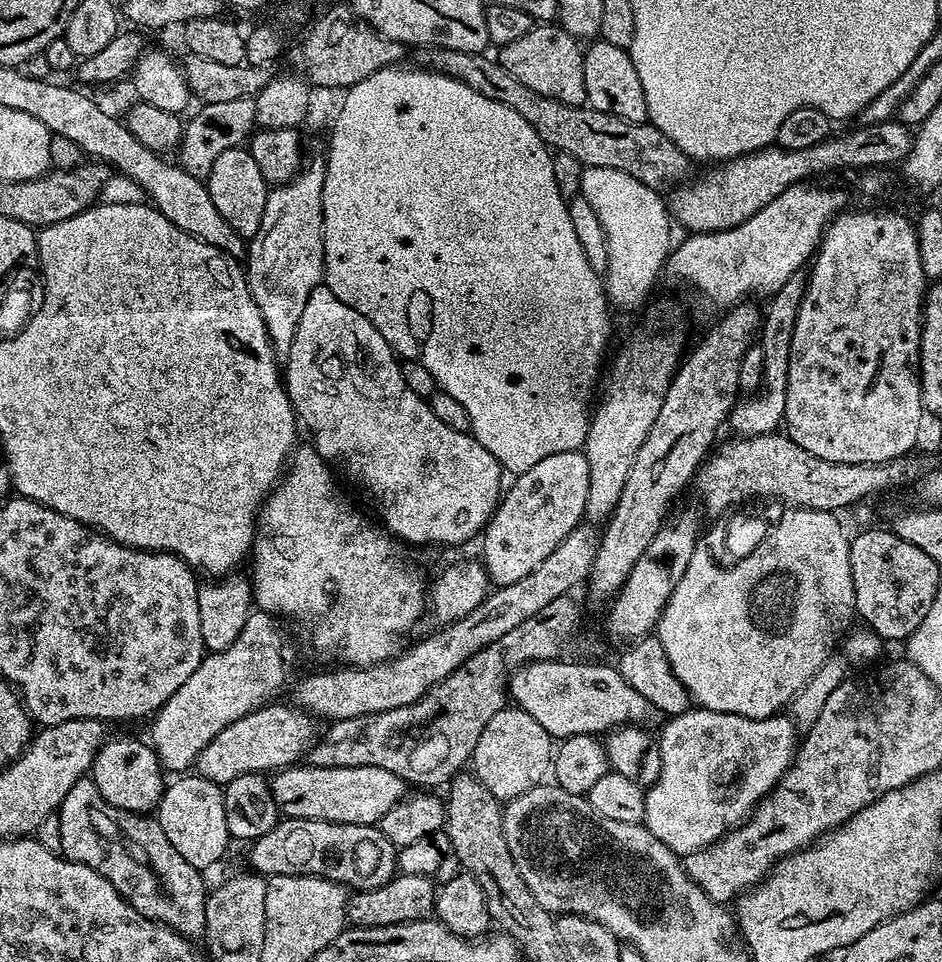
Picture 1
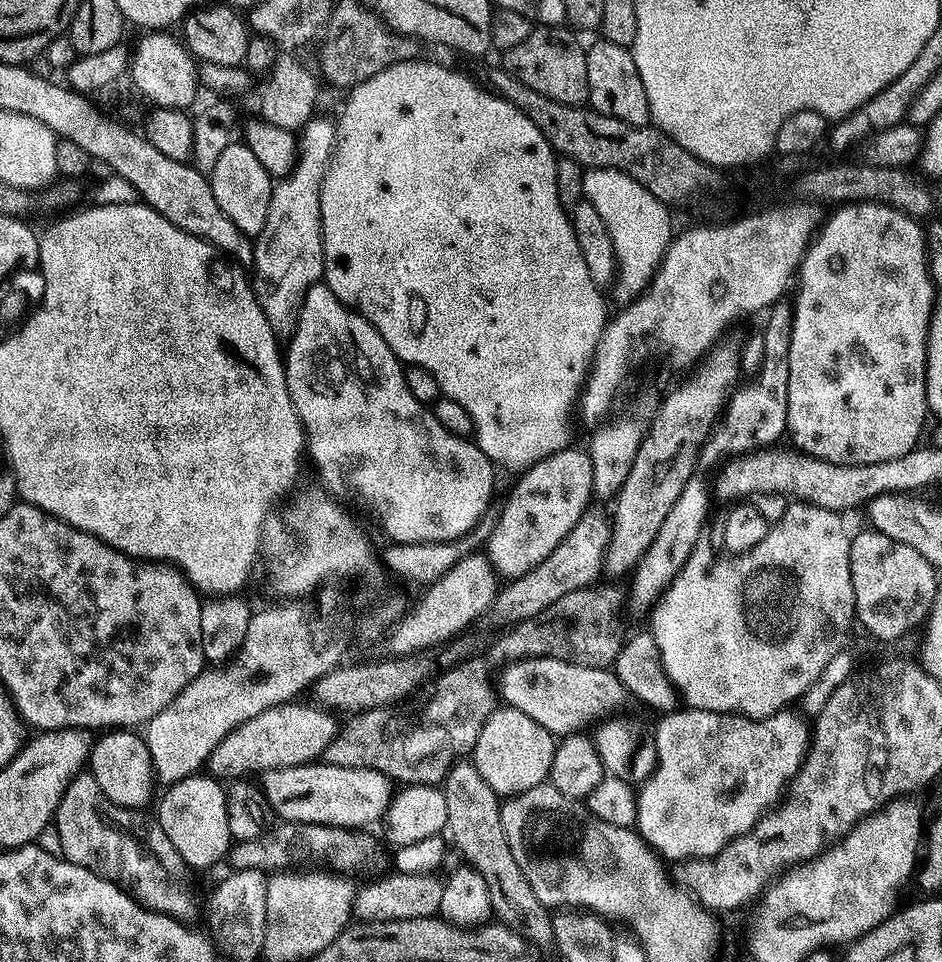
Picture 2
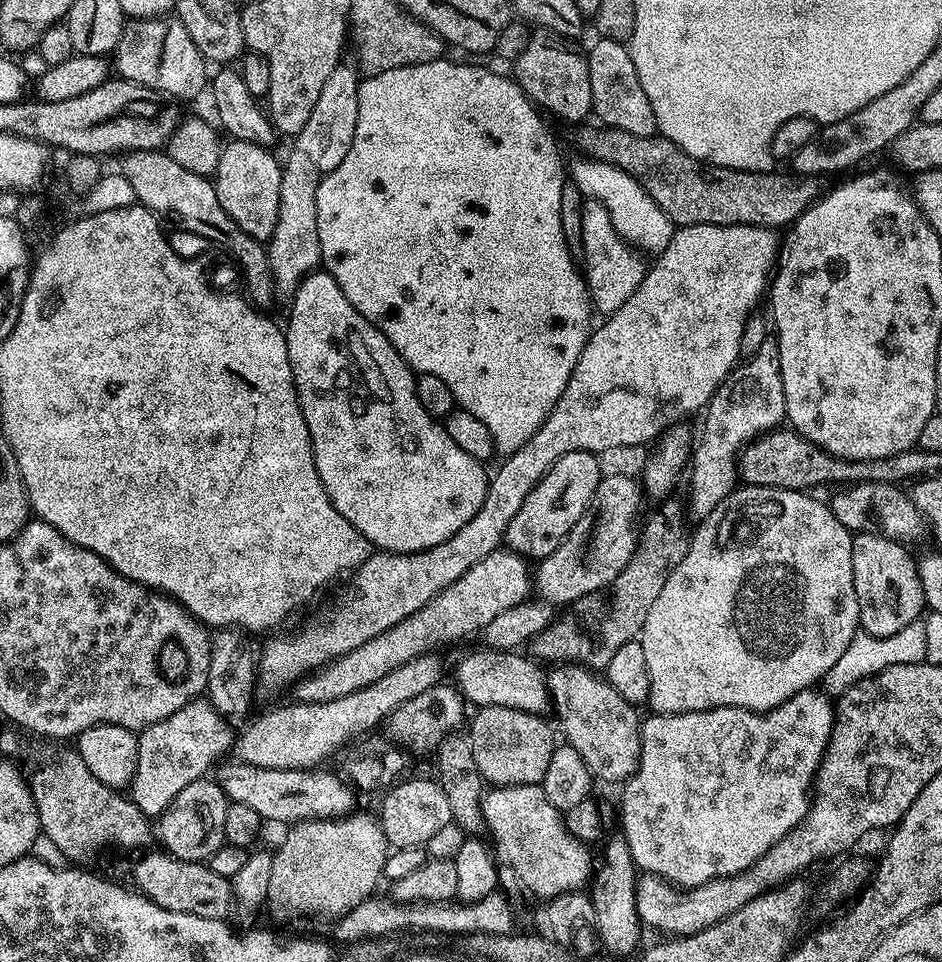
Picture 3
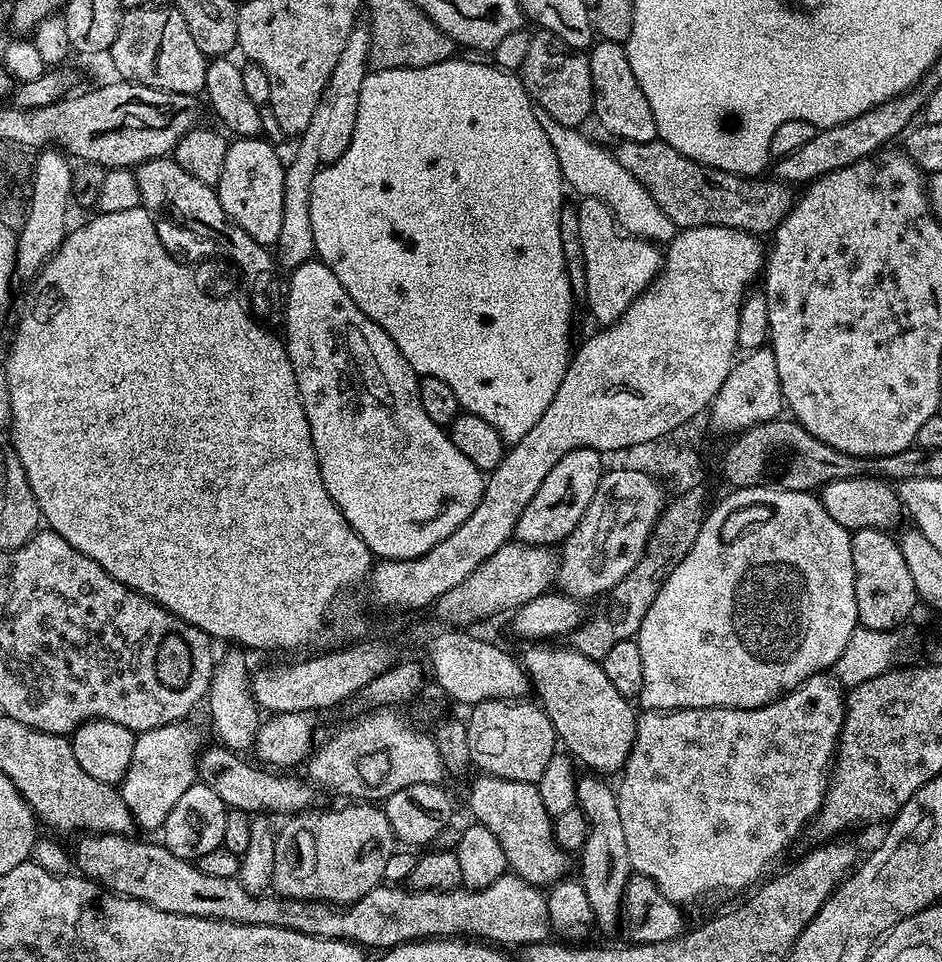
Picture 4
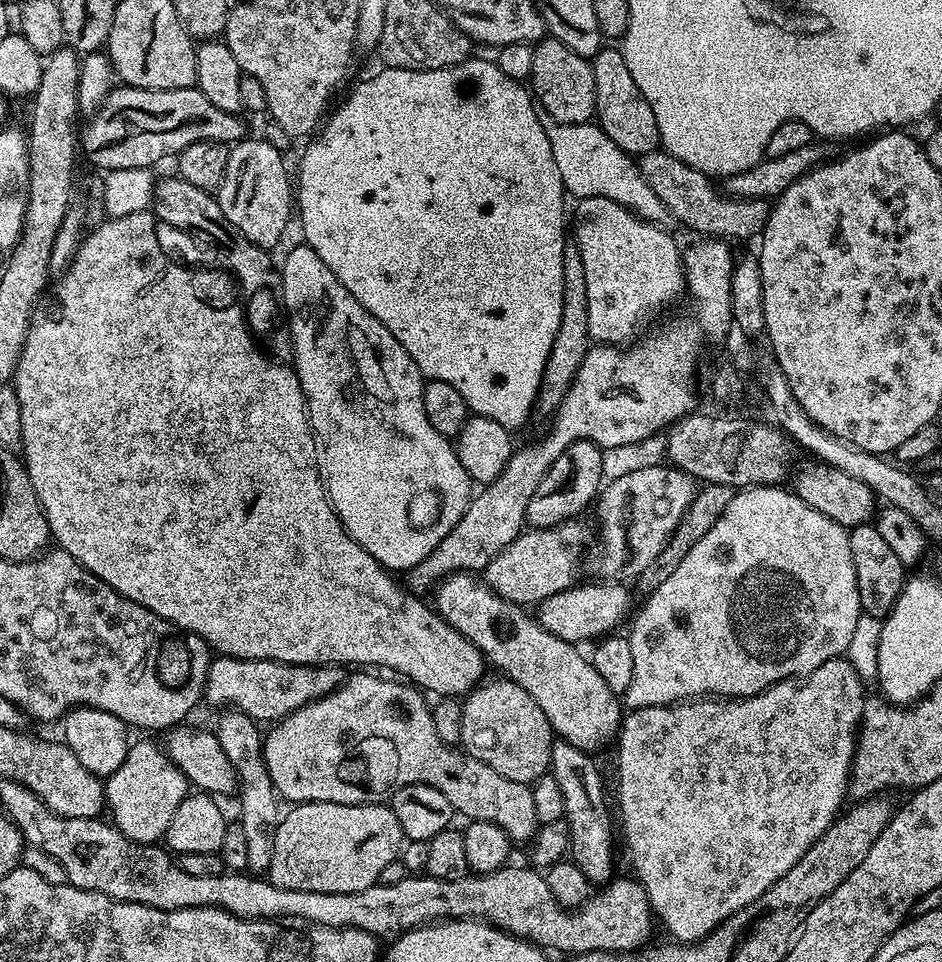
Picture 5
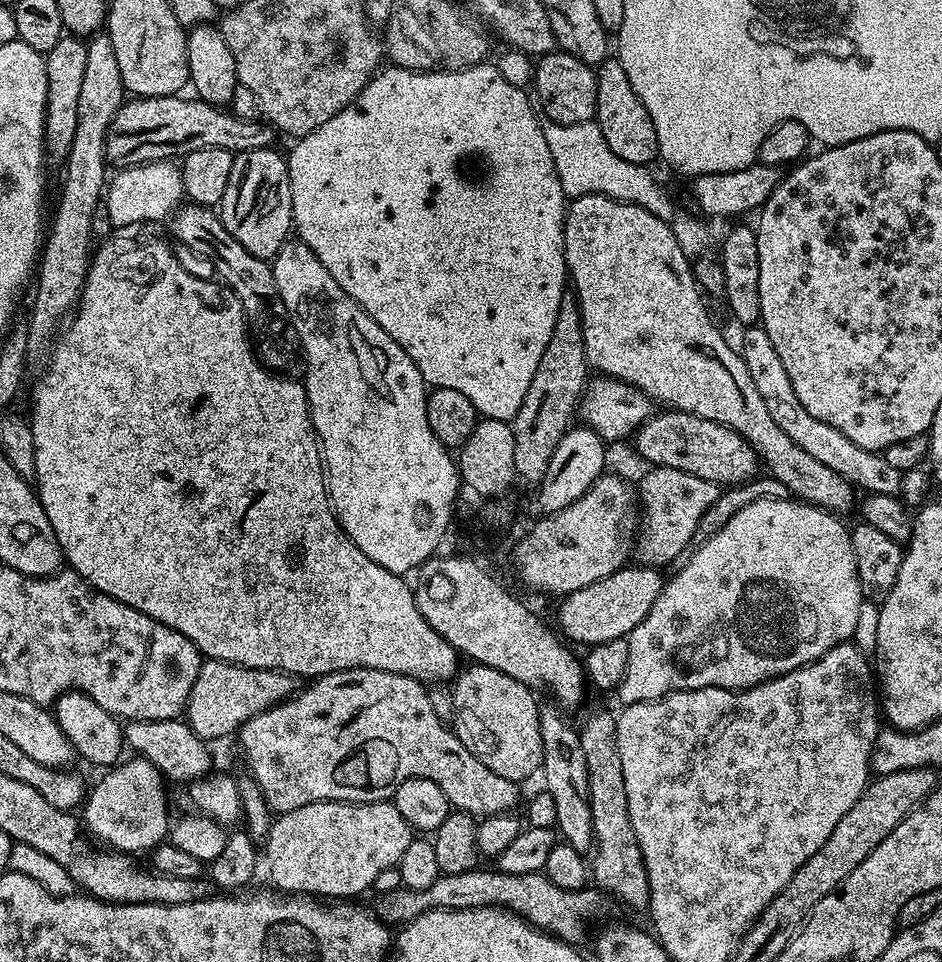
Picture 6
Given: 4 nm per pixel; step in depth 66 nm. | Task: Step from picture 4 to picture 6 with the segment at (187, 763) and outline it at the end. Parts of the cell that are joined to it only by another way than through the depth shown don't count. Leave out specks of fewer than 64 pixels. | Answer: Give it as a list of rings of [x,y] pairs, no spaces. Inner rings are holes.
[[[131,759],[109,767],[105,771],[108,773],[93,788],[91,785],[82,805],[82,824],[93,837],[96,835],[101,840],[101,845],[111,851],[148,854],[159,844],[165,843],[170,832],[168,792],[164,789],[166,780],[149,760]]]

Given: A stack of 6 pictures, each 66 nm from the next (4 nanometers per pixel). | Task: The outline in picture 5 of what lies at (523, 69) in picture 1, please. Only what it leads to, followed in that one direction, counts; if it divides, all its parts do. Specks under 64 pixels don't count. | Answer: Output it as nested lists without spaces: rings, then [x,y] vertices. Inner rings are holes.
[[[545,38],[533,47],[534,70],[530,91],[535,103],[546,106],[546,114],[563,124],[586,124],[596,115],[596,91],[592,65],[570,46],[555,38]]]

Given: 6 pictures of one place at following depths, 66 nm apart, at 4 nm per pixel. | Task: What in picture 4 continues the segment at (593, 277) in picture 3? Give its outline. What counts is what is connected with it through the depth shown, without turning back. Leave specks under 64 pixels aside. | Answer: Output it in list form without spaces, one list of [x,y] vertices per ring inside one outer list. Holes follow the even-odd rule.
[[[583,197],[576,213],[578,234],[582,238],[586,262],[586,290],[583,295],[588,299],[588,308],[597,320],[597,325],[607,326],[613,324],[631,306],[633,300],[642,295],[660,275],[662,252],[651,240],[622,234],[612,211],[602,202],[598,202],[598,198]]]

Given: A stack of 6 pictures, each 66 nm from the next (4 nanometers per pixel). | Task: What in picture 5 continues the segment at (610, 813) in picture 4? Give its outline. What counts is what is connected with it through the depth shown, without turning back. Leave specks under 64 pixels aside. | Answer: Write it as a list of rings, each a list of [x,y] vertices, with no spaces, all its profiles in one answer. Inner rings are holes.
[[[556,738],[552,741],[552,763],[550,765],[550,774],[558,782],[558,786],[562,790],[562,802],[564,803],[564,823],[568,826],[568,847],[570,849],[570,859],[582,870],[582,874],[586,874],[586,878],[592,881],[593,885],[604,886],[613,879],[612,871],[616,868],[616,844],[612,841],[612,820],[614,824],[614,816],[608,813],[608,808],[604,805],[604,782],[600,778],[600,772],[596,769],[596,764],[592,761],[593,757],[589,753],[584,752],[578,746],[572,746],[570,742]]]

